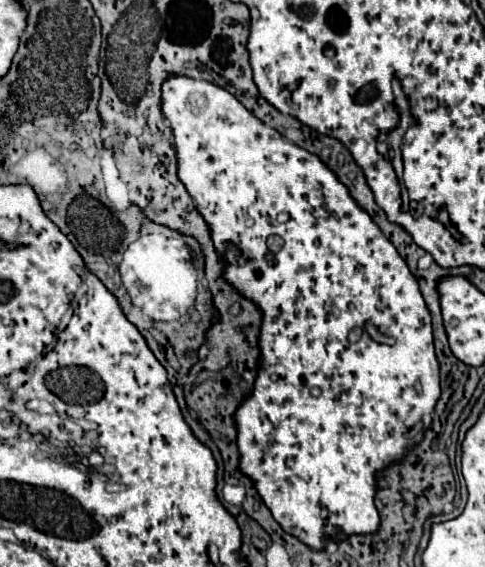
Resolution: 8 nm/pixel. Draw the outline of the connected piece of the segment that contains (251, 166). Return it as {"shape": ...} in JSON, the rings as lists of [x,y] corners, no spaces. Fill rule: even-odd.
{"shape":[[[169,77],[163,83],[163,115],[171,123],[173,129],[173,141],[177,149],[177,161],[179,161],[179,179],[185,183],[189,195],[197,203],[197,211],[205,217],[205,221],[211,227],[211,237],[221,251],[225,259],[225,279],[247,299],[253,299],[259,303],[265,319],[261,323],[261,375],[257,375],[257,387],[253,389],[253,395],[245,399],[245,403],[237,409],[235,423],[237,423],[237,447],[241,451],[241,471],[249,475],[259,491],[259,495],[265,499],[265,505],[273,513],[275,521],[283,527],[285,533],[295,535],[299,541],[313,549],[323,549],[325,539],[323,535],[335,535],[339,531],[357,531],[357,533],[373,533],[379,527],[379,513],[375,509],[373,497],[377,491],[375,485],[375,471],[381,471],[393,461],[399,461],[403,457],[403,449],[409,443],[407,431],[415,423],[425,423],[425,429],[431,425],[433,407],[441,395],[439,389],[439,363],[435,359],[435,347],[433,347],[433,333],[431,333],[431,315],[425,307],[425,301],[421,297],[419,285],[415,275],[411,275],[407,263],[401,259],[397,249],[381,229],[375,225],[375,221],[369,217],[367,211],[363,211],[355,199],[351,197],[349,189],[339,181],[339,177],[313,153],[297,147],[295,143],[287,141],[281,133],[259,121],[253,113],[249,113],[229,91],[203,81],[203,79],[189,79],[189,77]],[[271,235],[279,235],[283,239],[283,247],[277,253],[271,253],[267,247],[267,239]],[[365,323],[371,323],[377,327],[383,335],[389,335],[395,339],[393,345],[375,343],[369,335],[363,335],[357,343],[347,341],[347,333],[357,325],[363,327]],[[321,509],[329,511],[327,521],[321,519]]]}

